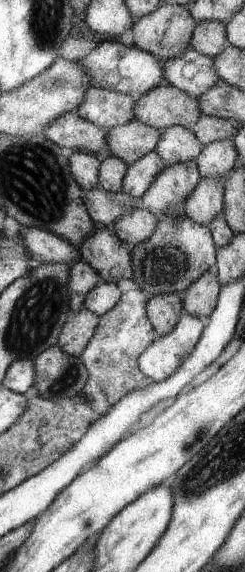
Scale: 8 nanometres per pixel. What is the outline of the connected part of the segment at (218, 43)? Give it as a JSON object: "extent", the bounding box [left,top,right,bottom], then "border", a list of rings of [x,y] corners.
{"extent":[191,22,227,57],"border":[[[198,22],[192,34],[191,47],[199,54],[215,57],[227,45],[227,27],[222,22]]]}

